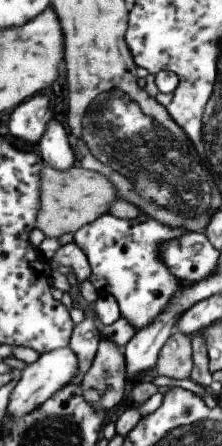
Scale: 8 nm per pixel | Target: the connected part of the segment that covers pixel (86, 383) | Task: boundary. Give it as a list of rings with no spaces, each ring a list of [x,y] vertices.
[[[101,338],[93,364],[83,374],[83,396],[95,412],[111,412],[125,394],[127,366],[123,351],[111,338]]]

